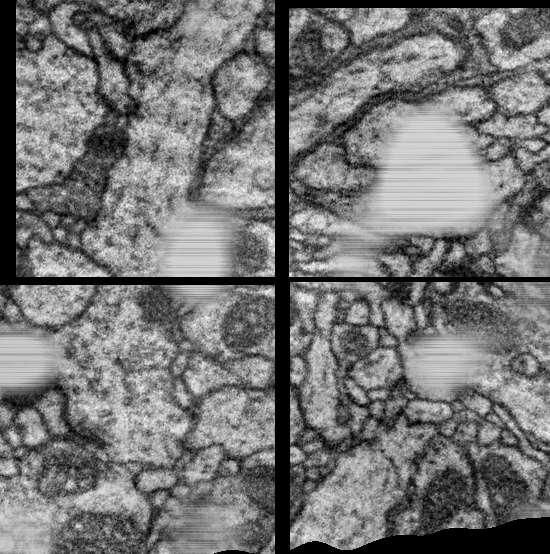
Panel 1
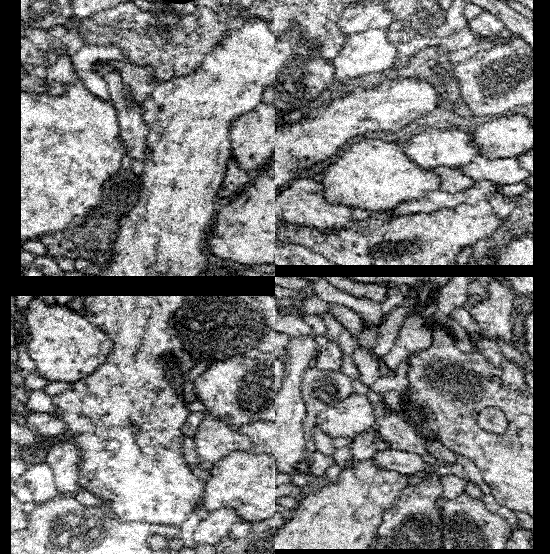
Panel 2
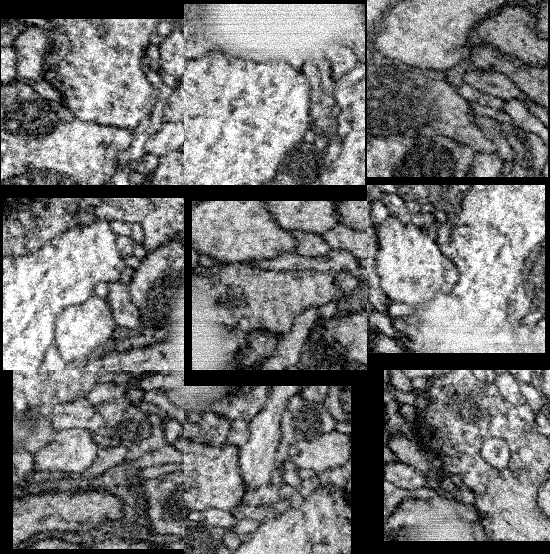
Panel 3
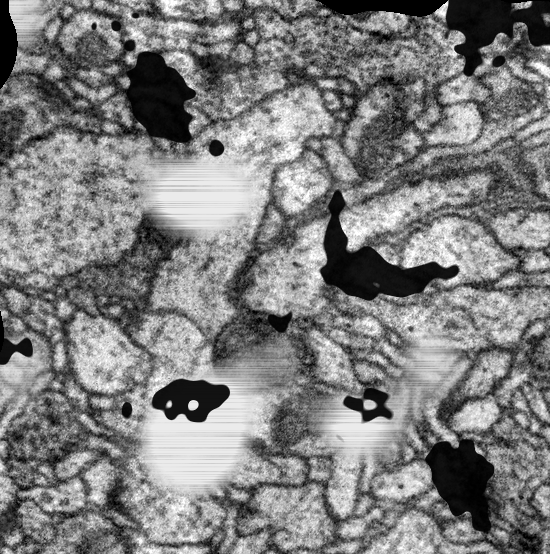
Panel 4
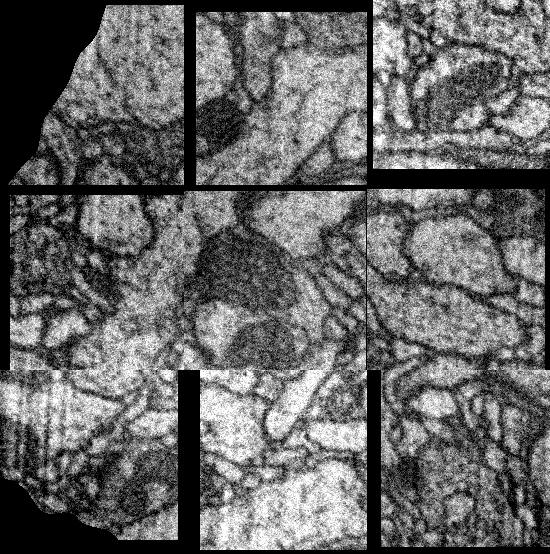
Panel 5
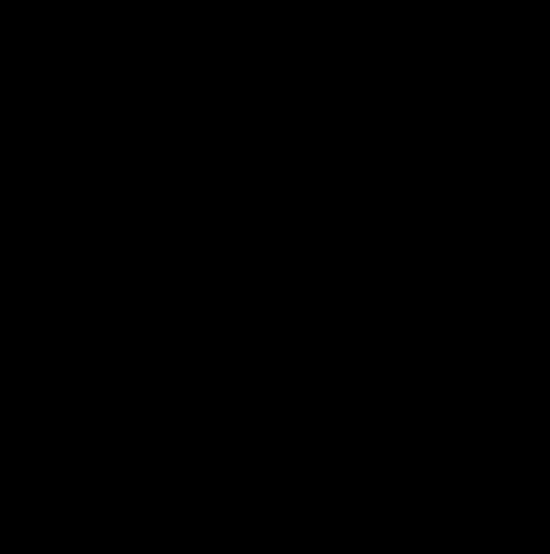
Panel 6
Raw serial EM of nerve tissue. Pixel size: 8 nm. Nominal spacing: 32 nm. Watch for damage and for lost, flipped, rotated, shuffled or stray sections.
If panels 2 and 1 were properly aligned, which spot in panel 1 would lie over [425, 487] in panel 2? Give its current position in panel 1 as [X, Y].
[460, 435]

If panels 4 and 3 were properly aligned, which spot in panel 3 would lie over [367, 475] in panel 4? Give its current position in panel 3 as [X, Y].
[285, 442]

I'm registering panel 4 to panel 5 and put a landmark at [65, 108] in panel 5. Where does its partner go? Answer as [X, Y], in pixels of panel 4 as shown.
[24, 281]

